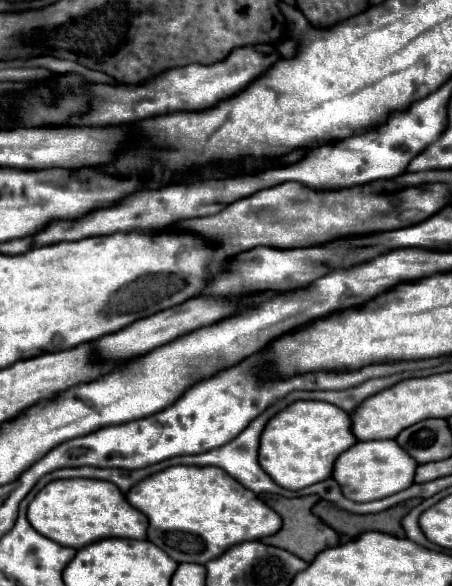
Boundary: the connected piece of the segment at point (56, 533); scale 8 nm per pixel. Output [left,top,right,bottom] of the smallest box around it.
[28,478,148,550]

